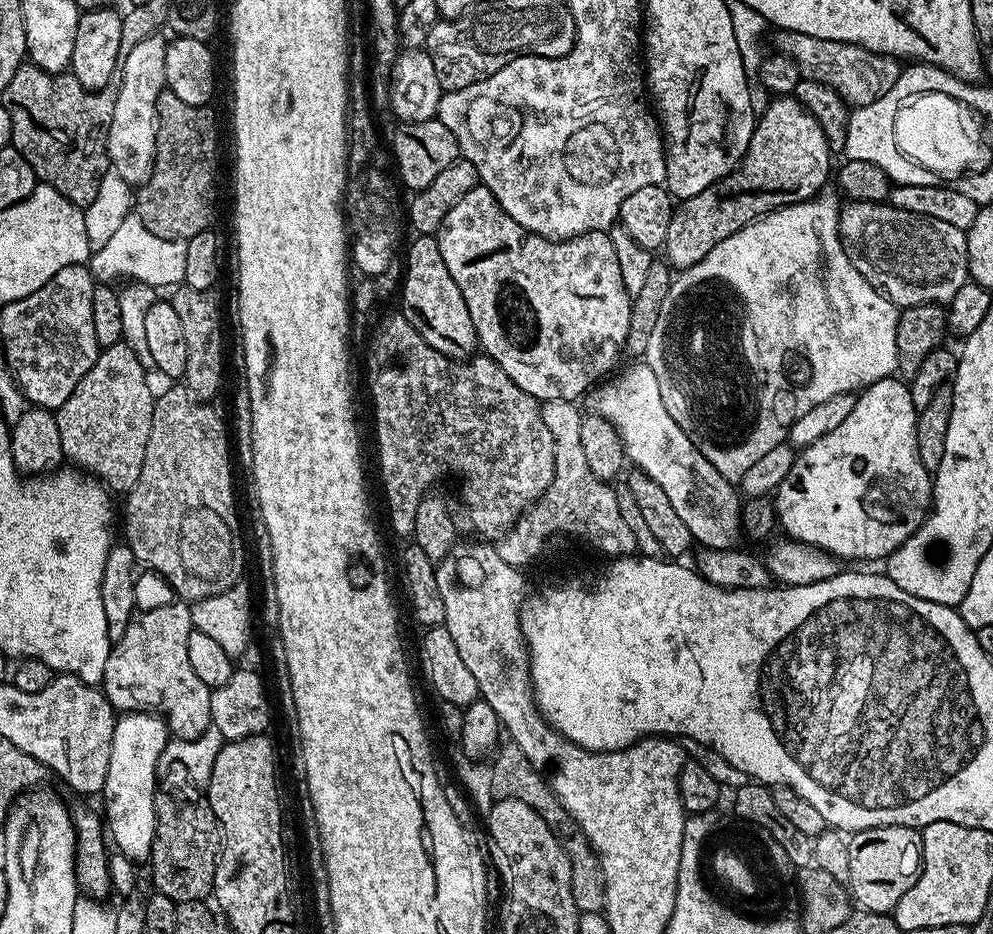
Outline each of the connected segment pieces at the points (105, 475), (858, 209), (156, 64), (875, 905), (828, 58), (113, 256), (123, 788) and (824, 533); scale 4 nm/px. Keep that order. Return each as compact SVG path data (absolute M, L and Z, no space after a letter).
M128 342L105 347L94 366L90 366L90 374L86 374L86 378L74 386L74 394L70 394L70 398L66 398L66 402L62 402L62 406L54 412L65 457L116 494L127 494L134 482L138 482L138 474L142 474L142 458L146 458L146 442L150 442L152 415L156 405L154 391L144 373L145 361L142 356L140 361L139 354L131 347L133 345Z
M891 202L845 203L840 210L840 241L858 274L900 310L919 304L946 306L970 280L965 229L895 208Z
M157 34L139 42L131 51L119 71L122 84L118 90L113 121L108 136L108 158L121 178L131 186L145 184L150 178L156 161L156 135L158 134L158 98L166 91L166 62L168 61L167 39Z
M891 824L851 833L850 878L847 887L857 905L866 912L891 913L896 903L920 876L922 836L917 829Z
M777 31L775 51L782 56L794 58L801 77L830 86L852 108L861 108L882 98L898 82L902 64L897 57L883 56L866 50L857 44L834 42L810 34Z
M131 214L115 231L110 242L102 249L91 253L90 271L97 281L116 282L136 281L148 283L157 290L171 289L185 283L187 246L183 240L158 238L158 234L150 234L146 226L142 226L142 218Z
M150 712L123 713L116 721L110 763L104 783L104 820L117 851L136 866L151 861L156 837L157 762L170 739L163 717Z
M900 378L879 380L868 385L856 397L854 410L850 411L845 419L834 430L822 438L818 438L812 445L805 447L795 457L790 472L774 491L774 503L776 505L776 518L779 527L784 527L783 535L789 540L797 540L799 544L809 544L812 548L821 548L823 552L829 552L841 561L847 560L880 560L891 556L894 550L901 548L907 540L922 526L922 522L928 517L932 506L932 481L933 477L922 466L922 458L918 458L918 438L916 437L915 406L911 404L911 390L909 385Z

